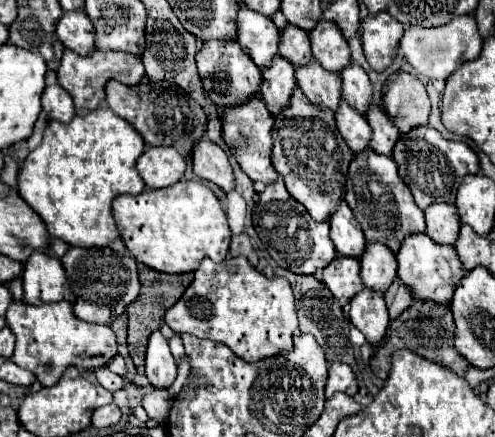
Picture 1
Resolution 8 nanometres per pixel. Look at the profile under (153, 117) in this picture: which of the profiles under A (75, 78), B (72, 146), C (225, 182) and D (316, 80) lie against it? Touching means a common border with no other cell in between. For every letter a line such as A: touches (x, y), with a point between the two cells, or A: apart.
A: touches (119, 81)
B: touches (127, 121)
C: touches (193, 145)
D: apart

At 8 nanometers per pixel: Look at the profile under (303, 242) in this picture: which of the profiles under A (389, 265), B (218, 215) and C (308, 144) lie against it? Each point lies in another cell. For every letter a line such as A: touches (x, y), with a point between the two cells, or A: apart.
A: apart
B: apart
C: touches (299, 201)

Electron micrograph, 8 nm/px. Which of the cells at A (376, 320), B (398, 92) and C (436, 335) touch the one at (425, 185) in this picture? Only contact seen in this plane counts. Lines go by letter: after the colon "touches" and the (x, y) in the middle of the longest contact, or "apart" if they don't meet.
A: apart
B: touches (414, 127)
C: apart

